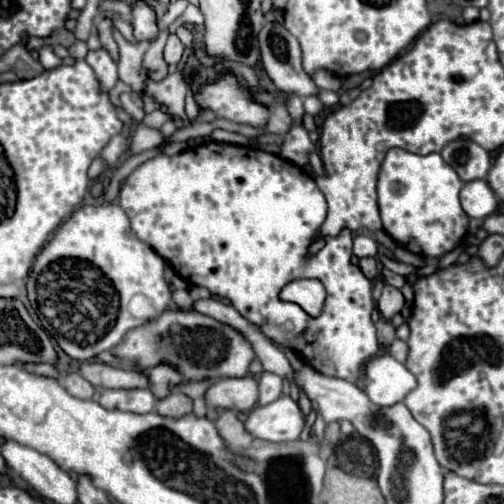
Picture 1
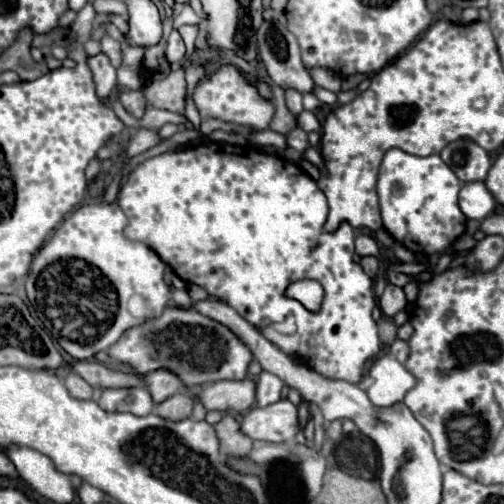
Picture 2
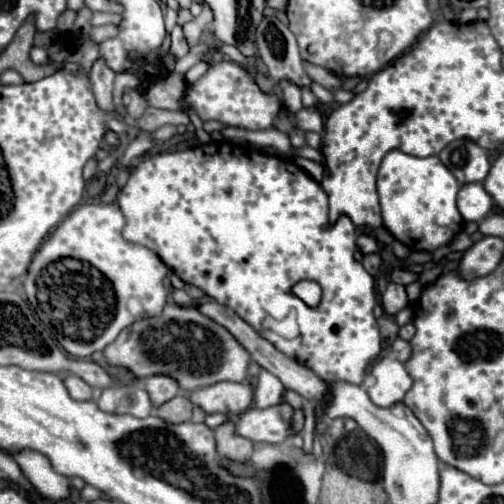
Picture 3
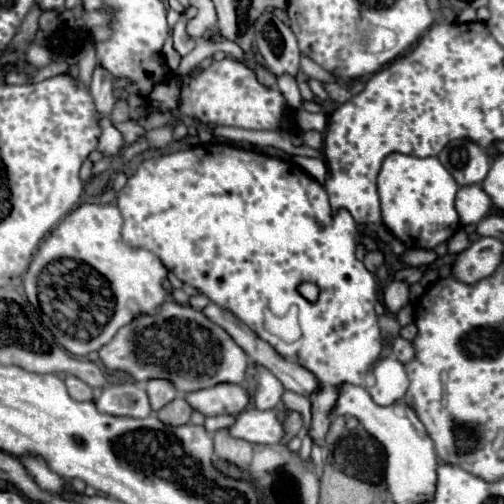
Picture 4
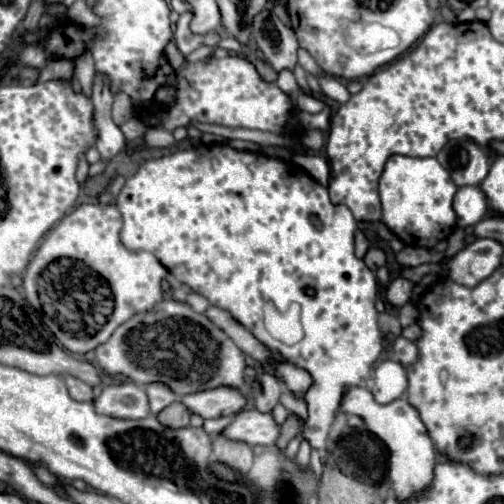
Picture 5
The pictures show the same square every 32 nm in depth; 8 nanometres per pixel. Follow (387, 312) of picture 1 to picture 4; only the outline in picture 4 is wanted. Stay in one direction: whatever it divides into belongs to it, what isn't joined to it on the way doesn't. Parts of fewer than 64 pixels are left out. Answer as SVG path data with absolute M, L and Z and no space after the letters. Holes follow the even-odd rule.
M394 280L388 284L386 292L384 292L384 304L390 312L398 312L402 306L408 304L408 292L410 292L410 286L408 282L402 282L402 280Z

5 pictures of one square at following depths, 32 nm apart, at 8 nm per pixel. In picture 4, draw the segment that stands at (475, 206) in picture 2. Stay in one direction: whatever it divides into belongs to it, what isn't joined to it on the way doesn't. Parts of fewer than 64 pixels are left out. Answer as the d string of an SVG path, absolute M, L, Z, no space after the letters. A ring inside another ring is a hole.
M470 184L468 188L460 188L456 194L456 212L460 216L460 224L476 224L490 212L490 198L482 190L480 184Z

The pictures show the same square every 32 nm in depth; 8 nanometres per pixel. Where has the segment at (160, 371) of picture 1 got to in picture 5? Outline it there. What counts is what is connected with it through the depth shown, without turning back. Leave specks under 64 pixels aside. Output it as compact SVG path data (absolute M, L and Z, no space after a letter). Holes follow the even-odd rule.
M148 384L146 388L146 394L148 394L148 400L150 400L150 412L156 416L158 412L162 412L166 406L170 406L172 402L178 400L178 396L170 390L170 388L164 388L164 384Z

